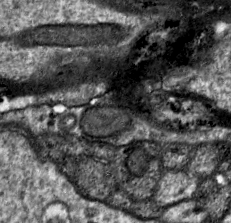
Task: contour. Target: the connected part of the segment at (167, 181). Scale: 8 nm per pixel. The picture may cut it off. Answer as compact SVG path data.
M186 169L164 170L150 199L161 207L168 207L194 198L201 180Z

